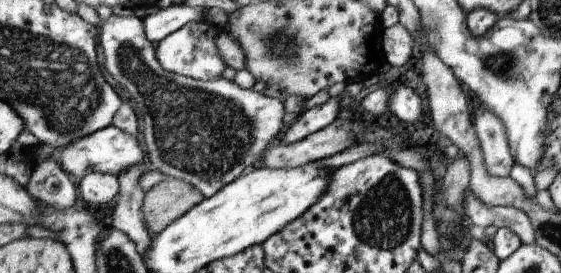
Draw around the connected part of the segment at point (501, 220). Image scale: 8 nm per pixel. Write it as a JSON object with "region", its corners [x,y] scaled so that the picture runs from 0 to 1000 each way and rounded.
{"region":[[[836,689],[825,769],[850,842],[859,842],[875,821],[888,835],[907,832],[927,861],[934,894],[954,897],[954,857],[943,821],[943,791],[920,755],[865,747]]]}

